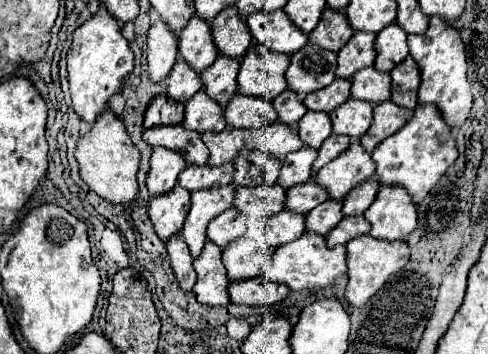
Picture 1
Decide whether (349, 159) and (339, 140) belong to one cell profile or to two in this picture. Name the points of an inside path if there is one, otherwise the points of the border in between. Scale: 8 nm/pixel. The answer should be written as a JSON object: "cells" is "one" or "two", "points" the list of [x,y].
{"cells":"two","points":[[313,177],[316,176],[316,174],[325,165],[327,165],[327,163],[334,161],[347,147],[349,147],[352,141]]}

